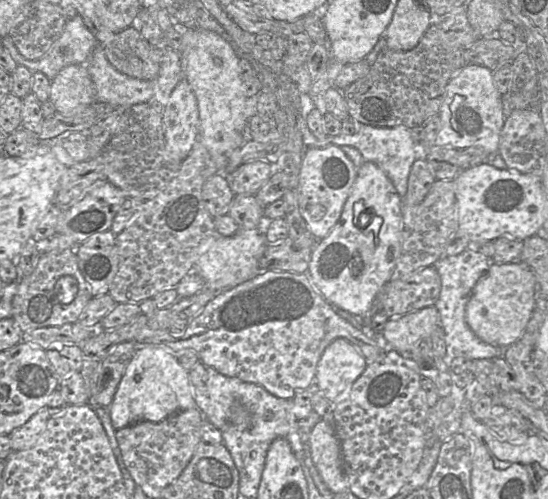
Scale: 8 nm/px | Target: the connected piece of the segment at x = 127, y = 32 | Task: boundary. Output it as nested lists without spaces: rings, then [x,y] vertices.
[[[133,26],[116,32],[112,42],[103,50],[109,63],[125,75],[153,81],[159,74],[161,56]]]

